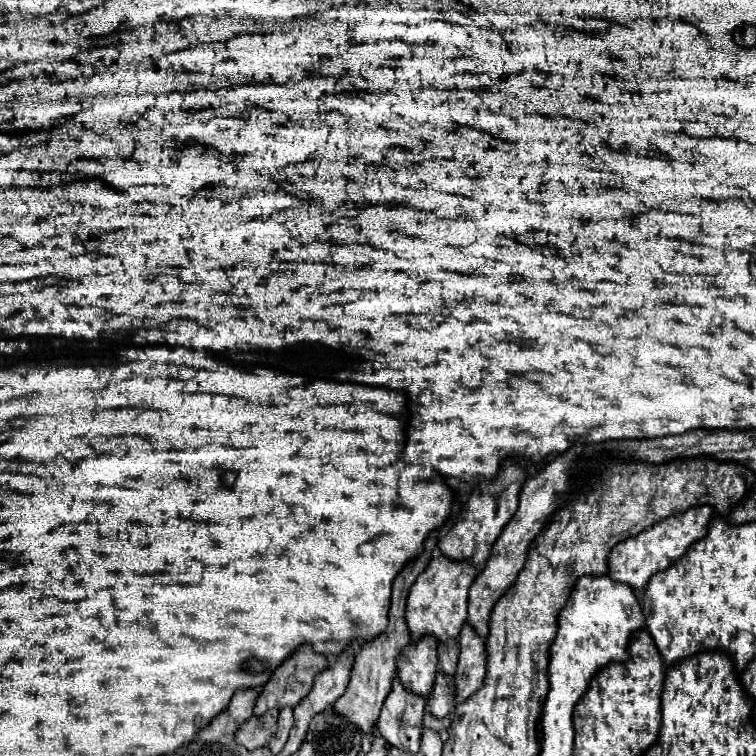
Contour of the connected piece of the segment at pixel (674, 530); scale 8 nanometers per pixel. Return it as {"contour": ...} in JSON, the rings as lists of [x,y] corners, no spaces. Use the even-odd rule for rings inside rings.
{"contour":[[[696,506],[686,512],[668,516],[666,520],[652,524],[638,536],[616,544],[608,558],[608,576],[616,582],[630,584],[632,588],[644,588],[656,572],[662,572],[672,564],[676,564],[676,560],[684,556],[684,552],[692,546],[692,542],[702,540],[706,536],[706,528],[712,516],[714,516],[714,510],[710,506]]]}

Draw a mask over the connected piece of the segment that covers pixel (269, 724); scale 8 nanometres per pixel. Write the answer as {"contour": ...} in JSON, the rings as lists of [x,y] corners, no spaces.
{"contour":[[[278,708],[268,710],[264,716],[256,718],[252,716],[238,732],[236,732],[236,742],[246,746],[248,750],[256,750],[268,744],[272,734],[276,732],[276,720],[278,720]]]}

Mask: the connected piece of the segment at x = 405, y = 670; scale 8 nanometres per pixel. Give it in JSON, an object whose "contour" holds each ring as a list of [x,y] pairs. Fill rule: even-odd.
{"contour":[[[424,636],[416,644],[410,642],[404,650],[404,656],[398,658],[398,678],[402,686],[422,698],[428,698],[432,692],[432,684],[438,672],[438,652],[436,638]]]}

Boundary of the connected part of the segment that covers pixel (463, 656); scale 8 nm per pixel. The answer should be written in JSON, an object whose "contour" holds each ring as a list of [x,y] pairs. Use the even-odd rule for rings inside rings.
{"contour":[[[470,624],[462,626],[460,632],[460,660],[456,670],[456,700],[464,702],[484,684],[486,676],[486,640],[476,634]]]}

